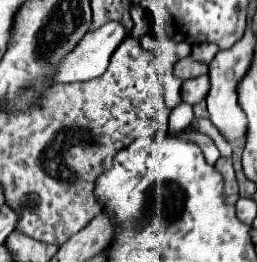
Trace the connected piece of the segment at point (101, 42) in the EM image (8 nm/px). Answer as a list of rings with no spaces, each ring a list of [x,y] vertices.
[[[116,20],[88,32],[74,52],[62,60],[62,68],[58,70],[58,76],[54,76],[54,82],[84,82],[100,76],[108,68],[110,56],[124,38],[126,28]]]

